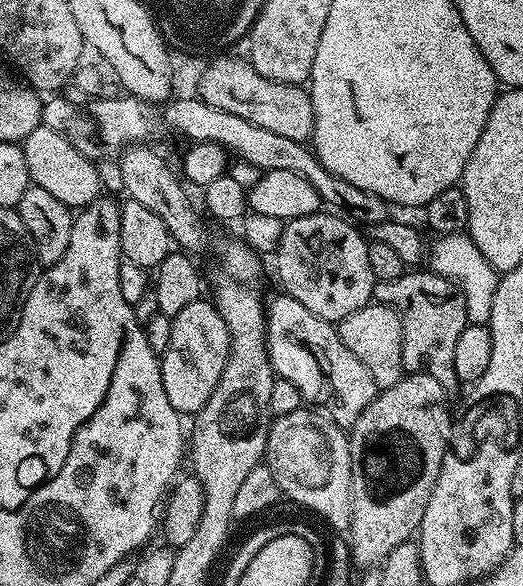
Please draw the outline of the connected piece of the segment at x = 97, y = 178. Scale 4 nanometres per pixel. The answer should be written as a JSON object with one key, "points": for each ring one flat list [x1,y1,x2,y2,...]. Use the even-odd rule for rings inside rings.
{"points":[[43,125,36,127,27,138,23,138,20,145,24,152,24,161,28,163,28,176,33,185,56,196,60,204,71,208,90,206,103,193,102,178,93,166,95,163,66,138,65,133]]}

